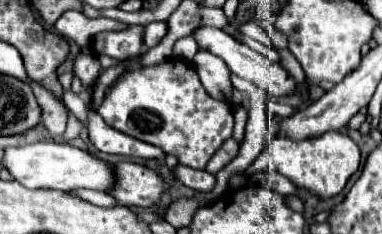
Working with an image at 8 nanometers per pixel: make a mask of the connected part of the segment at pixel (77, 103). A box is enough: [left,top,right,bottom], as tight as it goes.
[63,91,87,122]

